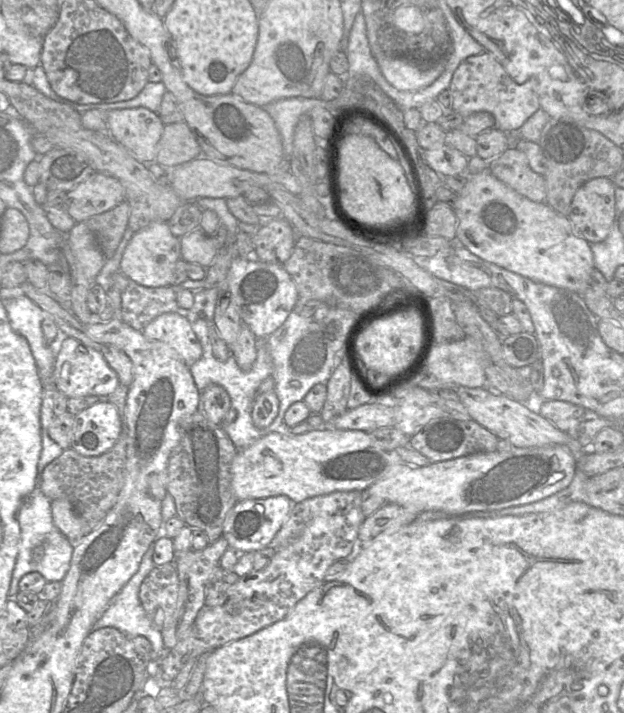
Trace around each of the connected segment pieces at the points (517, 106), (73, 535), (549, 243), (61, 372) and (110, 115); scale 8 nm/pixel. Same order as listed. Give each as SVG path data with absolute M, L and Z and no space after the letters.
M489 52L464 60L454 72L449 89L453 96L454 112L462 115L488 112L494 117L494 128L505 133L516 133L541 108L537 81L530 79L524 84L516 83Z
M52 500L51 513L54 525L71 543L76 543L84 537L85 523L69 501Z
M484 170L477 174L468 174L467 183L463 190L459 193L457 200L452 204L452 206L458 220L456 239L474 255L480 257L485 261L496 264L504 269L520 274L535 282L540 282L557 288L566 289L577 294L582 294L588 288L591 274L593 270L596 269L590 243L575 232L573 225L567 216L563 216L557 213L545 202L537 203L529 200L528 198L514 191L506 184L499 181L496 177L492 175L489 170Z
M67 337L55 358L53 382L68 398L98 396L107 398L120 384L115 371L108 365L102 353L83 345L73 337Z
M144 107L113 109L107 112L108 131L113 139L139 162L154 162L165 126L158 113Z

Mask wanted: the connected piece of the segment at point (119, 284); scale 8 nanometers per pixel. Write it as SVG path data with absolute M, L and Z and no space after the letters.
M117 272L110 277L110 287L116 287L121 294L121 320L134 328L142 331L146 325L163 313L175 312L187 318L188 310L182 310L176 301L176 292L173 287L145 287L121 272Z

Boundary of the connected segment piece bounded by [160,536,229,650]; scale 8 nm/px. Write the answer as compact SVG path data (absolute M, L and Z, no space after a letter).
M222 536L214 543L209 544L201 551L190 549L175 553L175 564L179 576L179 598L178 606L170 623L165 625L160 631L164 645L167 650L171 650L175 645L185 638L191 629L199 611L205 606L205 585L217 566L220 566L220 559L224 552L228 549L229 545L225 538Z

